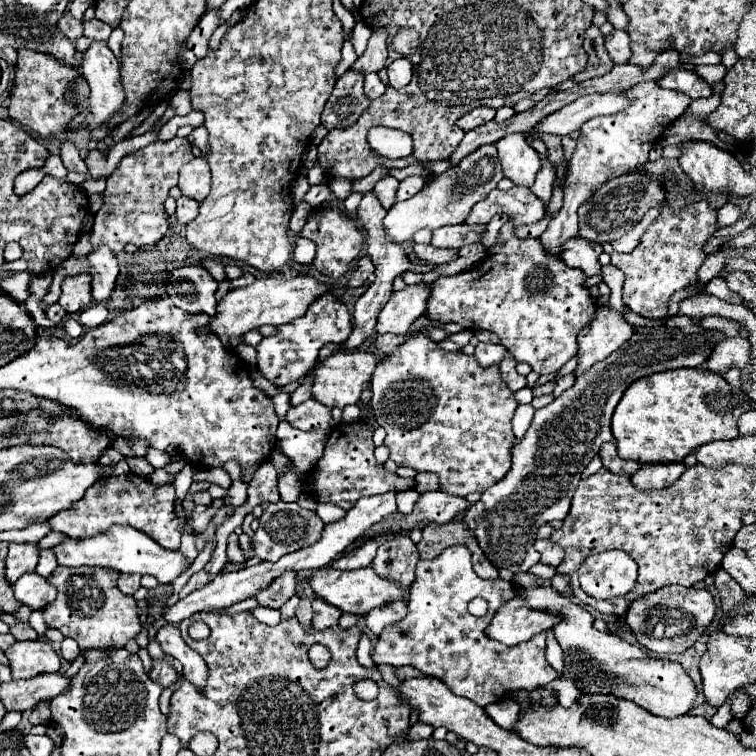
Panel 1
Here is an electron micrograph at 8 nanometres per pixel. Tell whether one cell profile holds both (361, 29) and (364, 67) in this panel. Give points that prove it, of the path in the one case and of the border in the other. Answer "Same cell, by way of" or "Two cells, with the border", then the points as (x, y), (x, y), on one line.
Two cells, with the border (357, 57), (361, 57), (366, 52), (368, 41), (372, 36), (373, 30)

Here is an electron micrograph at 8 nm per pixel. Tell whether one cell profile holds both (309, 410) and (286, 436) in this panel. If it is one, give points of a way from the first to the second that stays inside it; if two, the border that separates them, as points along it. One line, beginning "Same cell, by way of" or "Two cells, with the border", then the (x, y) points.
Two cells, with the border (285, 420), (292, 427), (294, 427), (294, 429), (300, 429), (300, 431), (303, 432), (312, 432), (317, 430), (328, 431)

